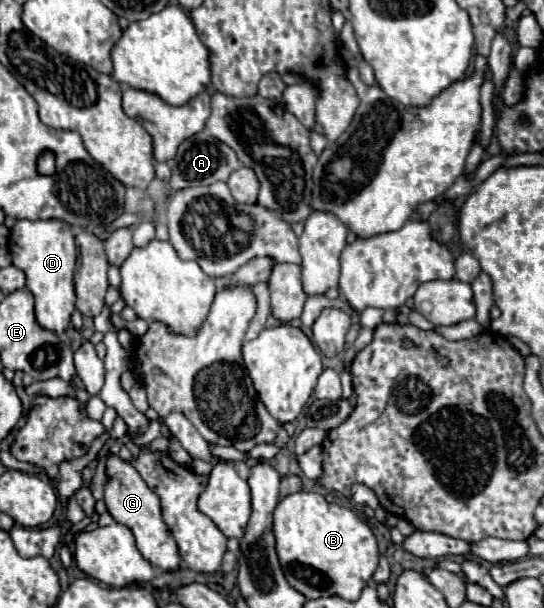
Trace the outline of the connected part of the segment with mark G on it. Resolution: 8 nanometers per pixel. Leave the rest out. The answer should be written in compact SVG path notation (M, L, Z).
M109 456L107 460L107 476L109 482L105 484L105 506L109 514L119 522L131 528L135 540L137 540L137 550L145 560L149 560L153 566L159 566L165 572L175 572L181 564L181 556L177 550L177 544L171 536L169 526L163 520L161 514L161 500L155 492L149 490L149 486L141 480L137 470L129 464L123 462L119 456Z

